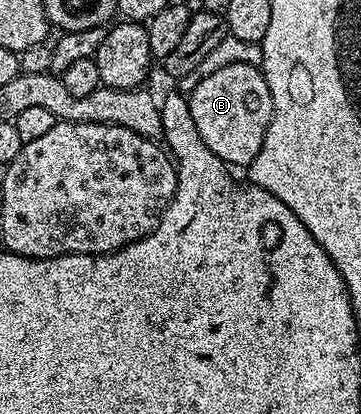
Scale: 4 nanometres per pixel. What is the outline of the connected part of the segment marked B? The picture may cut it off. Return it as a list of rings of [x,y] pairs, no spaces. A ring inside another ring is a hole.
[[[232,63],[228,67],[220,67],[189,90],[188,100],[200,139],[204,139],[204,143],[221,161],[230,167],[246,167],[252,159],[256,159],[274,114],[272,95],[259,66]]]

